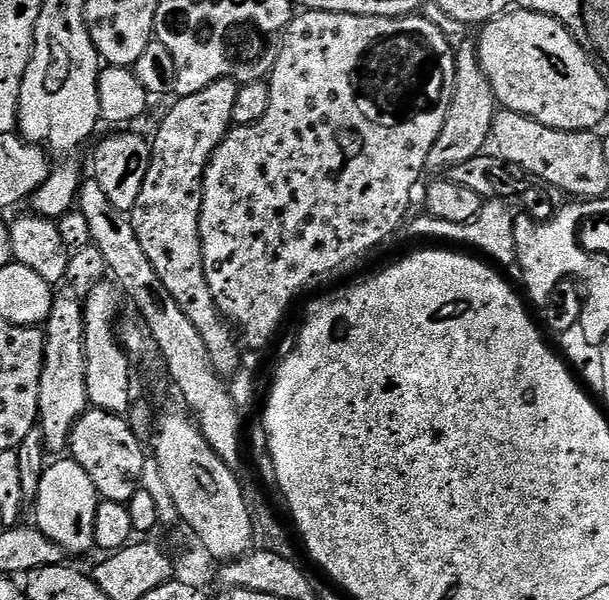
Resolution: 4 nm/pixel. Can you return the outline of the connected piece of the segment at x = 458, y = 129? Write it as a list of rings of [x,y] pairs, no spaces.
[[[471,40],[456,46],[455,59],[455,95],[451,99],[451,111],[447,111],[447,123],[443,123],[443,131],[439,131],[439,139],[435,139],[435,147],[431,147],[431,155],[427,155],[426,170],[433,175],[441,175],[454,169],[459,163],[467,163],[467,159],[482,156],[484,145],[490,144],[493,136],[493,120],[499,111],[497,96],[487,79],[477,54],[477,46]]]

